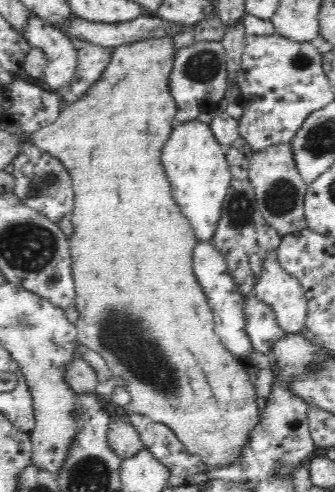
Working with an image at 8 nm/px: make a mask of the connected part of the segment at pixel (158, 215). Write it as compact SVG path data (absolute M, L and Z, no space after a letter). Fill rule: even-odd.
M170 36L140 40L140 42L134 42L134 44L122 44L122 46L114 48L110 64L106 66L106 70L100 76L100 80L88 87L84 98L80 98L78 102L63 104L59 118L50 126L45 126L40 128L40 130L36 130L36 132L32 132L30 134L30 143L61 161L66 171L71 175L72 186L74 192L76 192L74 208L69 215L73 224L73 233L69 240L69 251L71 252L73 262L71 267L75 282L74 305L79 313L79 318L75 323L77 339L82 345L96 350L98 354L102 354L107 367L111 370L112 376L117 380L117 383L126 388L130 393L130 402L119 409L119 411L124 414L128 411L138 413L151 418L154 422L165 424L174 432L183 444L183 447L190 454L200 455L204 463L208 465L208 468L213 469L225 467L237 461L242 449L246 446L246 442L248 442L249 432L258 424L261 411L260 407L256 404L257 394L252 381L249 379L245 365L239 358L229 352L215 331L212 309L208 304L202 286L196 280L196 275L192 268L192 256L198 240L195 237L190 221L182 214L178 214L181 210L178 208L178 203L174 202L174 198L172 198L170 182L160 162L162 146L166 144L166 140L168 140L168 136L172 132L172 120L174 120L176 110L178 110L176 102L172 98L172 93L170 93L170 88L168 88L168 76L171 76L170 72L173 70L177 52L177 50L174 50L174 44Z

